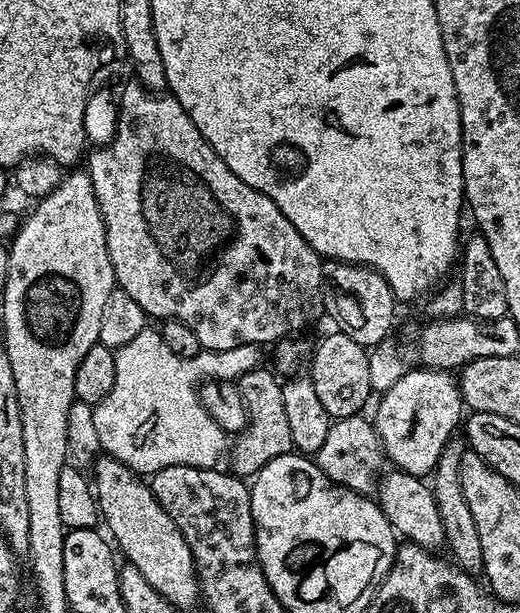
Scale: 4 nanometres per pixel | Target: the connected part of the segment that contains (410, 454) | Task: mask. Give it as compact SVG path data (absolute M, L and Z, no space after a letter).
M433 369L406 370L395 385L380 396L377 412L371 415L371 422L384 448L388 462L398 472L425 477L433 471L437 458L453 431L462 422L463 404L456 382Z

